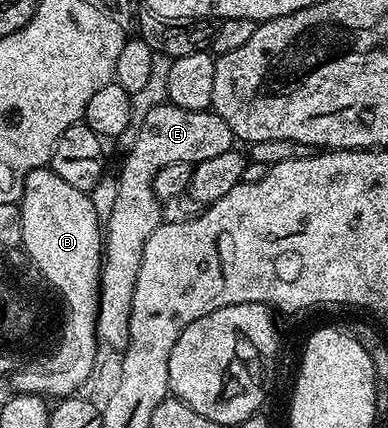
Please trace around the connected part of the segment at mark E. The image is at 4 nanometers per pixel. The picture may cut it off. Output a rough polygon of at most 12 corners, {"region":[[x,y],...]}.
{"region":[[212,109],[146,111],[102,233],[96,336],[130,339],[142,251],[162,224],[154,177],[233,148]]}

